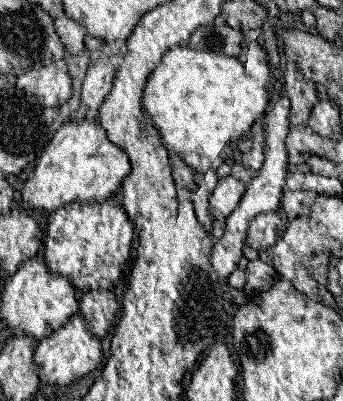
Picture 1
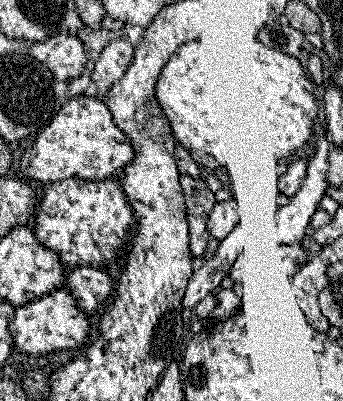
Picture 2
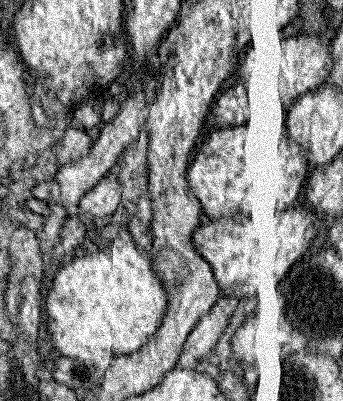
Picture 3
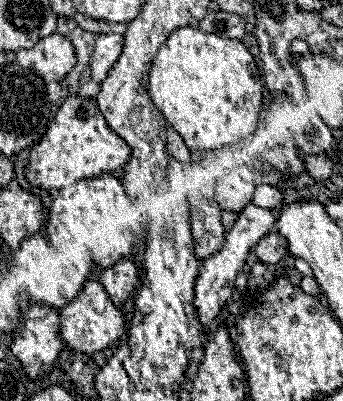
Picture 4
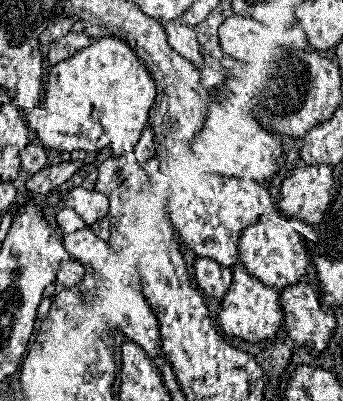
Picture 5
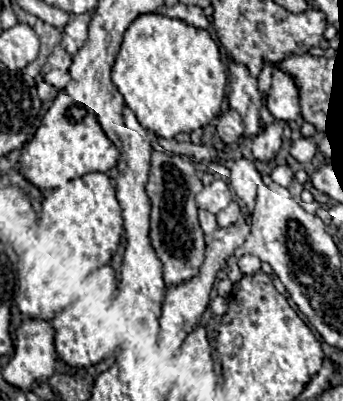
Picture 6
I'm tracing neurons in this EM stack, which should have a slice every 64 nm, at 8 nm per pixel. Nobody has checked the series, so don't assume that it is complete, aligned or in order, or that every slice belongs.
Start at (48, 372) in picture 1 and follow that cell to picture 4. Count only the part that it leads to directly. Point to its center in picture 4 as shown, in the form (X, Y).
(90, 323)

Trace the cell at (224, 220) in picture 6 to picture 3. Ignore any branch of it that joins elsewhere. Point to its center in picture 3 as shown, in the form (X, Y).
(46, 190)

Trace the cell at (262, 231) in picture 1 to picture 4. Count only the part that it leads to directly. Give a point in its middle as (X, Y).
(271, 249)

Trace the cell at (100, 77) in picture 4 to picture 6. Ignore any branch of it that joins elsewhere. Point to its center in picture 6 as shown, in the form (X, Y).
(75, 34)

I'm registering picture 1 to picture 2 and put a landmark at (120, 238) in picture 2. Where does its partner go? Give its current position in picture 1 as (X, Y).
(124, 253)

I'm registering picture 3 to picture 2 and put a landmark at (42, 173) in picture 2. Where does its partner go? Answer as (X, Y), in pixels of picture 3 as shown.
(300, 214)

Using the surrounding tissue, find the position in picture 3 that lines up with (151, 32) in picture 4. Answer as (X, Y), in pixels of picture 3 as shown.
(153, 356)

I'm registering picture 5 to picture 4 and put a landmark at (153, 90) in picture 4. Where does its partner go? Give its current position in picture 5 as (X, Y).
(154, 96)

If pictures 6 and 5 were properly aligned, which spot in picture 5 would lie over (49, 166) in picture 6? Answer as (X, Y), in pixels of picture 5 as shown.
(251, 155)

